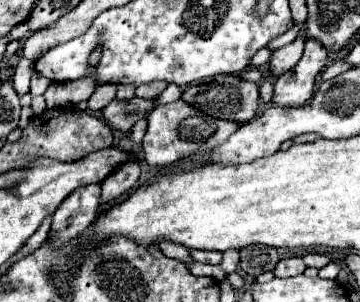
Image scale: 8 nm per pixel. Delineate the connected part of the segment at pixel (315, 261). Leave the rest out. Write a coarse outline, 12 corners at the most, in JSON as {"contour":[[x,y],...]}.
{"contour":[[311,253],[303,261],[307,267],[325,267],[331,259],[327,255]]}

